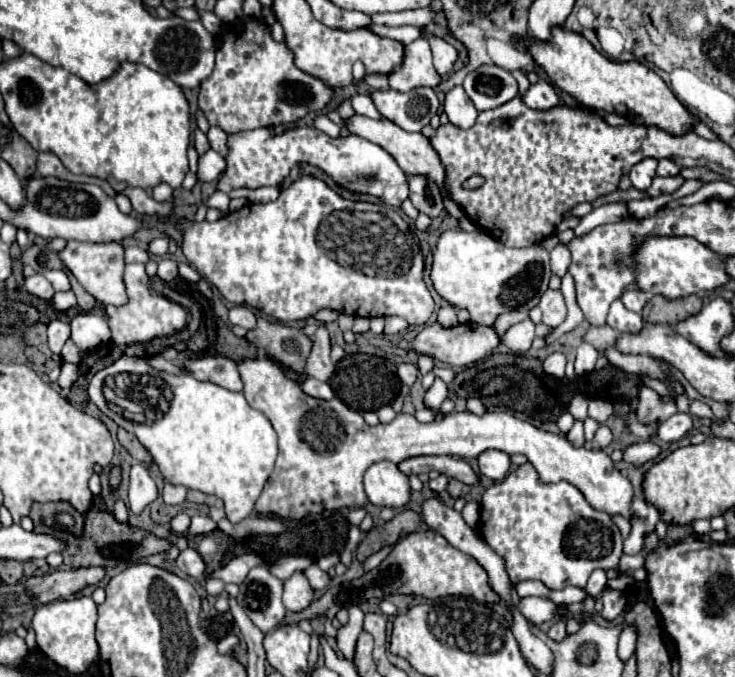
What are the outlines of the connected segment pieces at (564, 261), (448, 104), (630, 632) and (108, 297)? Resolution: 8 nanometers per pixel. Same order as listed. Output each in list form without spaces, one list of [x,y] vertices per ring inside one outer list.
[[[557,245],[553,251],[551,251],[551,271],[553,275],[557,277],[563,277],[567,273],[567,267],[571,263],[571,253],[565,245]]]
[[[455,87],[445,95],[445,113],[449,115],[449,121],[461,129],[473,127],[479,115],[471,99],[467,99],[467,93],[463,91],[463,87]]]
[[[625,627],[619,637],[619,657],[627,661],[635,651],[635,627]]]
[[[67,241],[65,249],[59,251],[61,261],[65,267],[75,275],[81,287],[93,295],[103,305],[123,305],[127,303],[125,285],[123,285],[123,267],[125,267],[125,249],[119,243],[79,243]]]

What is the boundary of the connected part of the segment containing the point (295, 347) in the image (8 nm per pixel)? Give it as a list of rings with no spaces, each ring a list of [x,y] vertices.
[[[263,317],[257,319],[255,329],[247,331],[247,341],[299,373],[305,369],[305,359],[311,351],[311,339],[301,329],[271,323]]]

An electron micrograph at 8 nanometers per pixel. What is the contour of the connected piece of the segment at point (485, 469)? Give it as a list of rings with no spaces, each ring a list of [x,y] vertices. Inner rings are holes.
[[[487,449],[479,455],[479,473],[489,477],[491,481],[503,481],[509,471],[509,465],[509,455],[499,449]]]

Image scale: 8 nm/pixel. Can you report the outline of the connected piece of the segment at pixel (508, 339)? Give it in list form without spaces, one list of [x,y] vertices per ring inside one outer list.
[[[525,319],[507,329],[507,333],[503,335],[503,345],[509,347],[513,353],[525,353],[533,339],[535,339],[535,325],[531,319]]]

